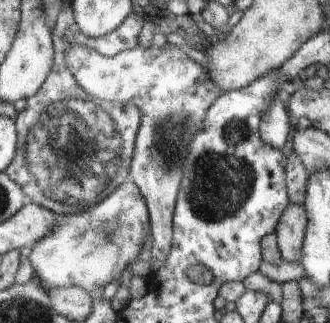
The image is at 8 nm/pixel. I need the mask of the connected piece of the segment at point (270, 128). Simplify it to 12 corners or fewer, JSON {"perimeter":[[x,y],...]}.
{"perimeter":[[274,96],[260,122],[262,139],[282,150],[292,133],[286,97]]}

